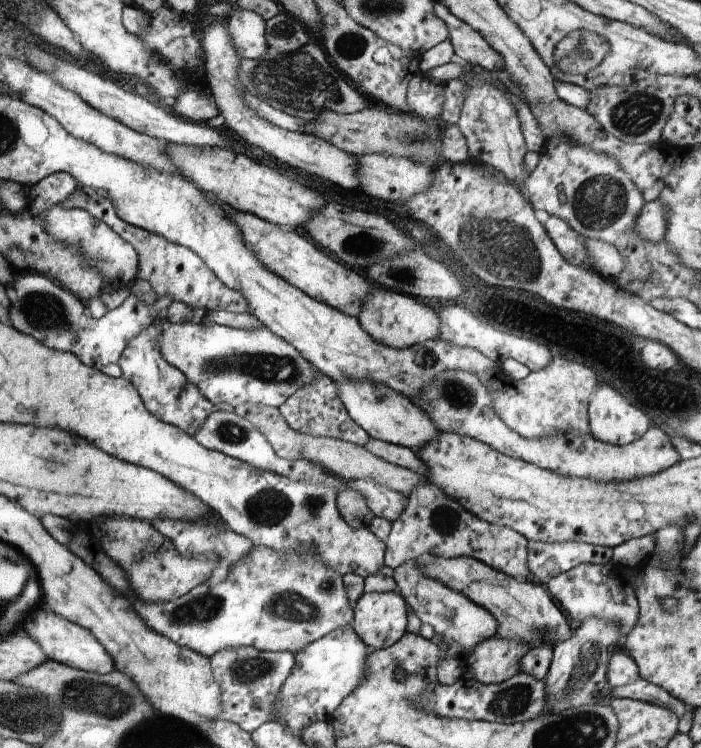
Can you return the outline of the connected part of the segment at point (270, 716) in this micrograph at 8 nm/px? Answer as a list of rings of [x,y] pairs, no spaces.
[[[253,647],[226,648],[209,658],[213,677],[221,688],[220,718],[242,724],[246,732],[257,731],[264,722],[278,720],[275,703],[296,664],[294,654],[287,651],[262,651]]]

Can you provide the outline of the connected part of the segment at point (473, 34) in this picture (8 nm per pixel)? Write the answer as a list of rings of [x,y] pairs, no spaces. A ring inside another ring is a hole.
[[[434,1],[433,8],[436,16],[446,24],[449,31],[448,40],[453,45],[453,52],[456,55],[466,60],[470,65],[494,74],[504,68],[501,55],[493,50],[476,30],[451,14],[443,3]]]

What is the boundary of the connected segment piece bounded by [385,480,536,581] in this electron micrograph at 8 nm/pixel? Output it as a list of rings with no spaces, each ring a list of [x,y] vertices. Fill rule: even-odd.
[[[429,480],[418,484],[409,493],[409,504],[400,519],[392,524],[386,540],[386,565],[392,569],[430,555],[440,557],[471,557],[484,561],[507,576],[536,581],[529,570],[528,540],[505,525],[482,521],[460,502],[452,499]]]

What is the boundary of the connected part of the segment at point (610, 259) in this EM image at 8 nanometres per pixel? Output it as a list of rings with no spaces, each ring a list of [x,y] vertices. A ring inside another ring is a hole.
[[[588,239],[585,242],[585,250],[591,266],[604,278],[615,279],[627,265],[626,259],[622,259],[616,248],[603,241]]]

